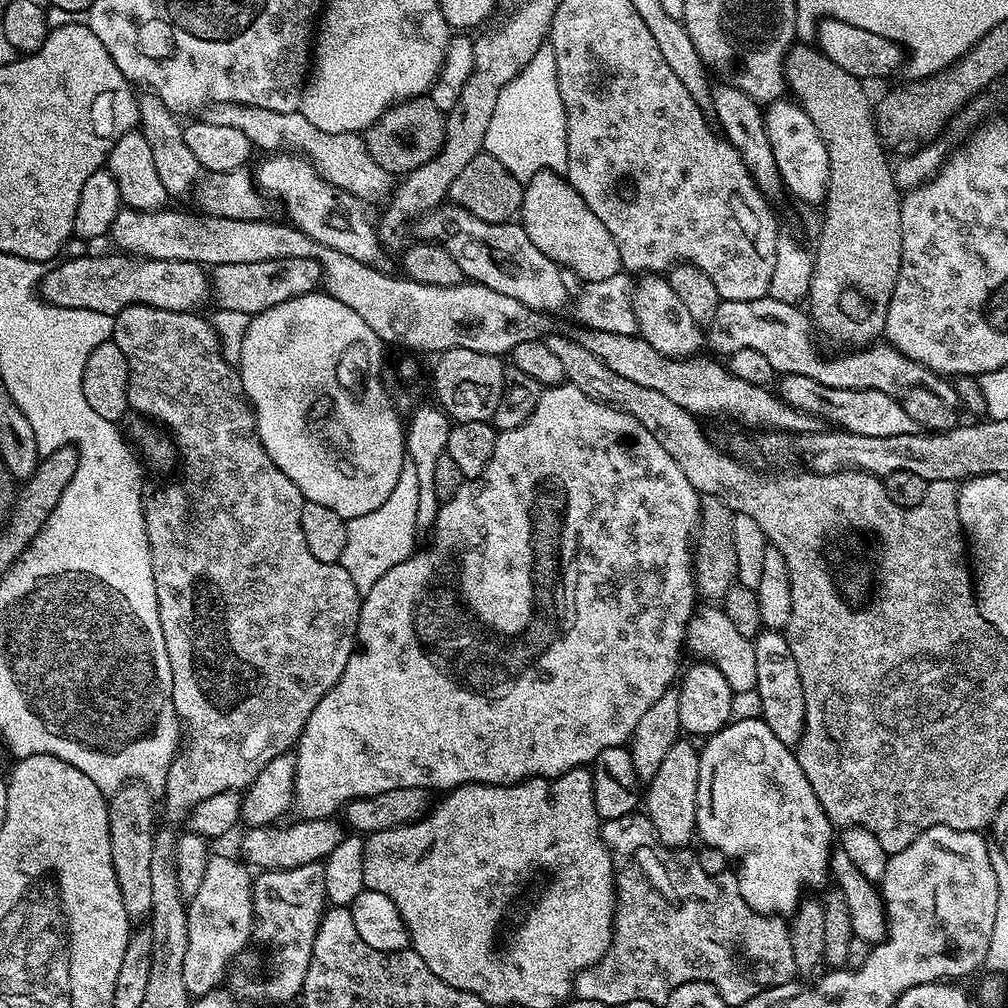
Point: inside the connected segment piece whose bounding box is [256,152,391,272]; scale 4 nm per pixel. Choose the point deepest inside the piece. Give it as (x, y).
(335, 218)

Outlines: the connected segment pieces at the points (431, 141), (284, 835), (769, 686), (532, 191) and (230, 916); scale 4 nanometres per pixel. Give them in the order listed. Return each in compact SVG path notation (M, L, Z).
M431 95L414 96L411 100L402 100L393 104L382 114L380 120L375 120L363 133L366 150L382 170L393 174L407 174L418 170L418 166L430 162L434 154L438 154L446 138L445 112L434 106Z
M302 818L296 822L298 824L288 824L285 828L280 828L281 826L248 828L240 840L239 855L256 870L283 870L307 864L319 864L328 857L330 850L334 850L334 846L338 846L338 842L342 842L345 838L345 829L335 822L336 820L332 818L327 820Z
M762 630L754 638L758 678L755 690L761 699L760 716L774 730L774 738L789 746L799 744L804 737L806 722L806 694L802 694L802 678L798 678L798 666L794 654L790 654L787 635L780 630Z
M544 169L525 183L518 222L542 254L576 272L585 283L606 281L623 269L614 236L561 173Z
M209 855L202 886L198 886L198 894L187 901L188 937L182 978L186 981L186 990L192 998L217 991L225 983L236 957L248 947L252 938L254 876L247 863L233 856Z

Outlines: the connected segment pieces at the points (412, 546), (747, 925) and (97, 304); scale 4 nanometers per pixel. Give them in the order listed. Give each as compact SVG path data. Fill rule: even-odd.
M405 462L402 474L398 474L398 483L394 486L390 498L378 506L378 510L370 510L370 514L362 514L362 518L348 521L346 526L346 550L342 550L340 563L343 564L346 574L354 578L354 586L365 593L398 562L408 559L417 551L418 533L416 519L418 518L418 473L414 466Z
M640 810L630 814L622 814L622 818L603 821L600 825L600 833L602 834L602 842L608 847L608 853L612 859L612 873L616 876L616 916L612 919L612 941L606 954L594 966L579 972L575 982L572 983L575 999L606 1002L609 1006L623 1006L626 1002L645 1000L653 1006L660 1006L663 1005L664 999L678 986L682 986L686 982L706 982L716 987L718 994L722 994L722 998L729 1006L738 1006L742 1002L754 998L762 990L789 983L796 976L794 950L790 946L789 925L781 917L763 916L761 912L756 912L750 907L742 898L735 871L729 870L717 876L706 874L706 870L702 870L702 866L698 866L695 851L676 851L667 848L658 838L648 815Z
M115 254L116 256L76 256L65 264L57 263L57 268L49 267L40 280L38 295L45 304L62 306L63 308L85 308L98 310L98 314L115 317L124 308L135 304L154 306L158 310L174 310L190 312L200 310L210 300L210 276L205 265L195 262L178 262L177 260L145 260L131 254Z

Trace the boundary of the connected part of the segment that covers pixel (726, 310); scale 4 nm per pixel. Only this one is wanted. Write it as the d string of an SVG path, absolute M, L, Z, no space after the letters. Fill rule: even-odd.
M767 295L757 300L721 300L714 319L707 325L706 340L710 348L712 344L713 350L721 354L734 350L758 350L758 354L764 355L778 374L814 378L814 382L834 386L838 390L882 390L883 393L898 396L911 388L923 387L931 389L947 404L957 405L956 388L951 381L922 367L892 345L877 342L867 348L845 351L845 356L823 356L822 353L816 352L816 340L812 337L812 332L814 333L814 325L803 307L778 301Z

